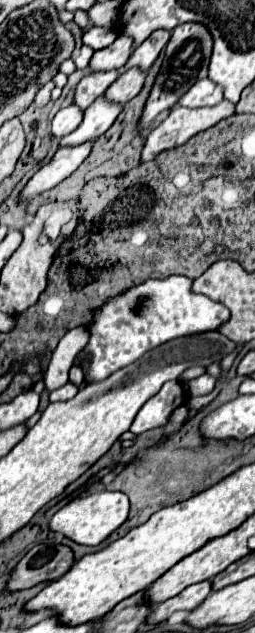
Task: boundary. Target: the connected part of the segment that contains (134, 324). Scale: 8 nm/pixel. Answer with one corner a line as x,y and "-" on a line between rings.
178,274
162,280
150,278
124,290
122,294
108,298
108,302
104,302
100,308
92,310
92,322
88,324
90,338
84,350
78,352
84,380
86,384
100,382
168,340
204,330
218,330
218,326
226,320
228,310
208,296
196,294
190,278

